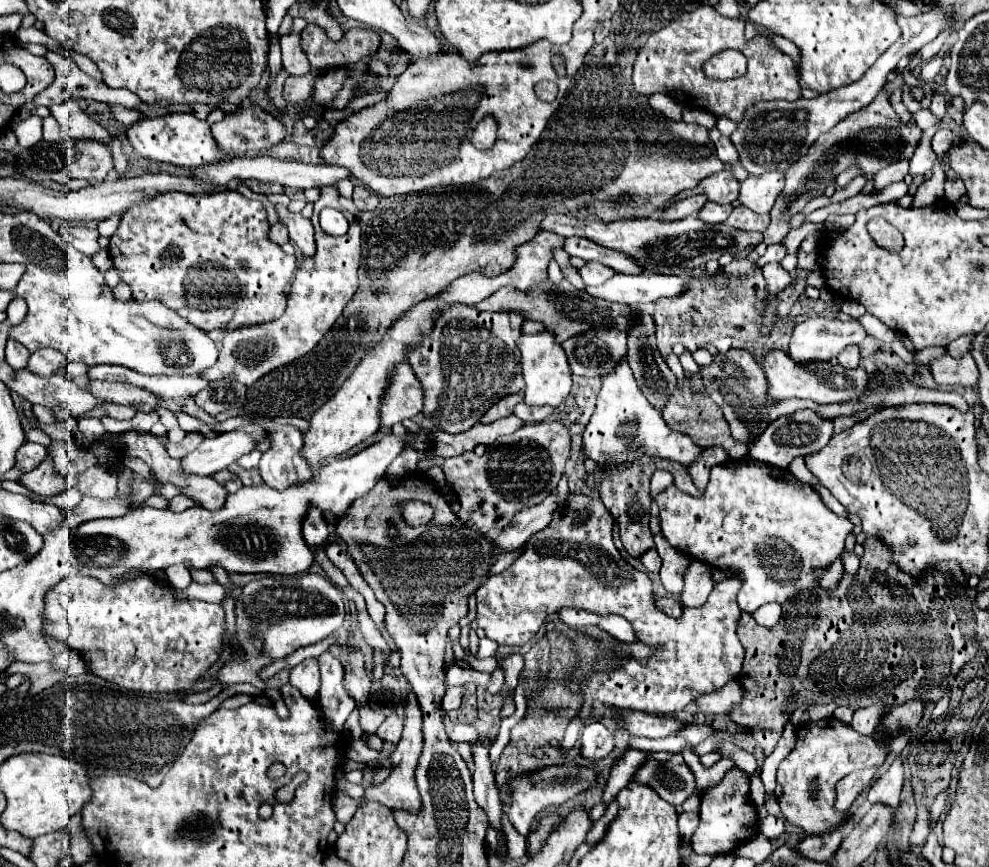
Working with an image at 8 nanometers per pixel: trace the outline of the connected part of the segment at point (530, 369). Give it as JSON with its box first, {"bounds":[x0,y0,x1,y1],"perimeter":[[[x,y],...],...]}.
{"bounds":[517,332,571,408],"perimeter":[[[551,332],[543,334],[523,334],[517,340],[521,350],[521,366],[523,366],[523,380],[525,380],[525,398],[527,406],[551,406],[557,408],[567,394],[571,392],[571,370],[561,344],[555,342]]]}

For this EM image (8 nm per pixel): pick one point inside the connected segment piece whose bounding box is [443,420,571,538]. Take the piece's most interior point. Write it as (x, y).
(521, 469)

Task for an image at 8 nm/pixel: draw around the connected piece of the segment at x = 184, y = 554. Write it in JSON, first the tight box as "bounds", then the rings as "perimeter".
{"bounds":[73,434,405,584],"perimeter":[[[387,434],[381,442],[365,448],[363,452],[351,458],[337,458],[319,468],[311,480],[305,484],[295,484],[285,490],[269,488],[267,484],[259,486],[243,486],[235,494],[229,494],[223,508],[207,510],[201,504],[185,512],[171,512],[171,510],[157,510],[157,508],[141,508],[125,518],[105,518],[81,524],[73,532],[73,566],[79,574],[91,576],[101,580],[103,584],[119,584],[121,580],[137,580],[137,578],[155,578],[165,580],[165,570],[171,564],[187,564],[195,570],[209,570],[209,568],[223,568],[229,574],[279,574],[279,576],[295,576],[305,574],[313,564],[313,554],[301,536],[301,524],[309,512],[309,508],[319,508],[331,516],[345,516],[351,504],[367,494],[387,472],[387,466],[395,460],[395,456],[405,446],[405,440],[397,438],[395,434]]]}

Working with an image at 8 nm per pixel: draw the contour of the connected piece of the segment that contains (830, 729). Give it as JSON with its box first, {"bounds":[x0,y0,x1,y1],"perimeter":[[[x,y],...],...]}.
{"bounds":[777,718,885,834],"perimeter":[[[833,718],[803,726],[799,730],[797,746],[791,750],[791,754],[781,762],[777,770],[777,784],[783,788],[783,794],[781,798],[777,798],[777,804],[785,820],[807,834],[823,834],[837,830],[843,824],[843,820],[847,820],[847,814],[837,812],[833,808],[835,784],[857,768],[883,764],[885,758],[885,750],[877,746],[873,736],[863,736],[855,732],[851,726],[845,726]]]}

